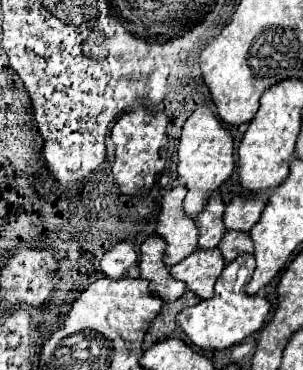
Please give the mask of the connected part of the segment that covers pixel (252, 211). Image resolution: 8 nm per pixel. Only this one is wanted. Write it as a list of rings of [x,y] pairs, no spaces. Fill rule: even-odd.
[[[236,196],[224,212],[226,230],[248,232],[260,218],[264,210],[264,202],[258,196]]]

